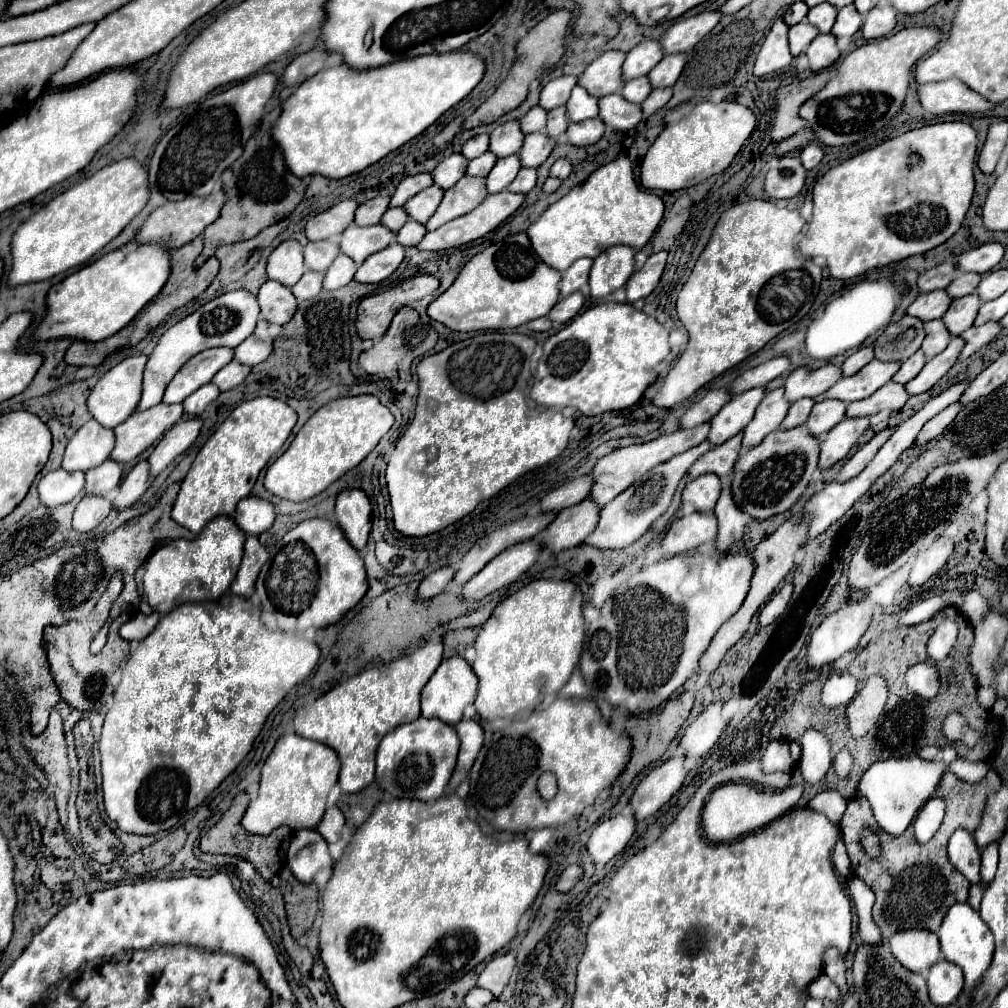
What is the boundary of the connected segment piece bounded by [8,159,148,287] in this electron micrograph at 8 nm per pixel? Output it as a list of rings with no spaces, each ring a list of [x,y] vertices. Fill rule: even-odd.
[[[136,159],[112,163],[54,197],[16,229],[10,243],[12,269],[8,275],[8,287],[46,281],[72,267],[84,265],[140,213],[146,201],[148,173]]]

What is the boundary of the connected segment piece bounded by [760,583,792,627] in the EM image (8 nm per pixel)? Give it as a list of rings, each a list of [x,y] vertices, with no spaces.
[[[786,583],[776,595],[772,595],[772,599],[762,607],[760,611],[760,625],[766,627],[770,625],[774,619],[778,619],[782,615],[782,611],[786,609],[788,601],[792,597],[792,583]]]

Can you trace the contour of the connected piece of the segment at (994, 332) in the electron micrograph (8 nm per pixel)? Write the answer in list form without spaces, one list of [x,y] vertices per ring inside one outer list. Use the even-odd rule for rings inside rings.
[[[988,321],[988,323],[980,325],[980,327],[968,329],[964,335],[960,335],[960,337],[966,339],[966,347],[962,349],[960,357],[962,357],[962,359],[970,357],[970,355],[976,353],[978,349],[982,349],[982,347],[988,345],[990,341],[994,341],[994,339],[1000,335],[1000,331],[1002,331],[1002,325],[1000,325],[998,321]]]

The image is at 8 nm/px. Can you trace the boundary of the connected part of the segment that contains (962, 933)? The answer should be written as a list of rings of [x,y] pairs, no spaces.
[[[956,903],[952,905],[952,909],[948,909],[938,935],[940,935],[940,949],[942,949],[944,959],[962,967],[964,991],[972,993],[972,989],[976,989],[976,985],[982,983],[984,973],[988,971],[992,963],[992,955],[994,955],[994,937],[988,925],[982,921],[980,913],[974,911],[968,903]]]

